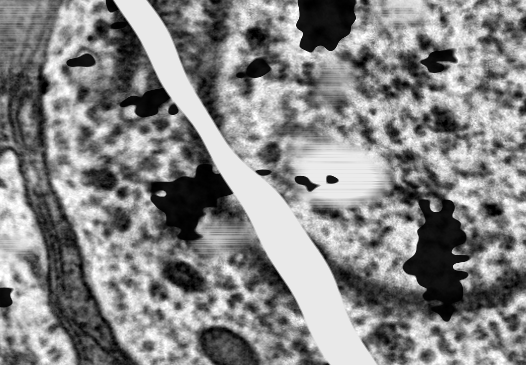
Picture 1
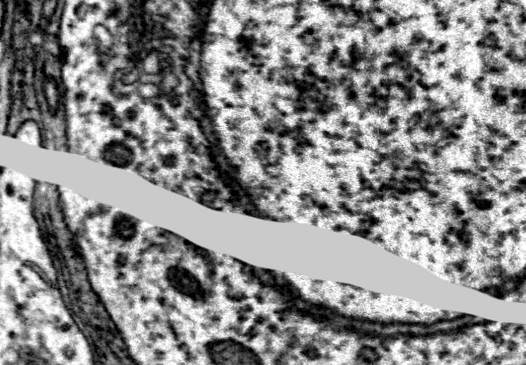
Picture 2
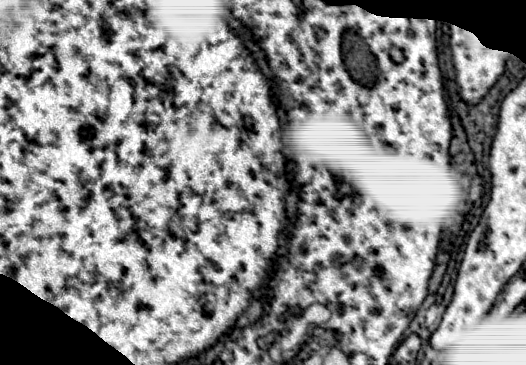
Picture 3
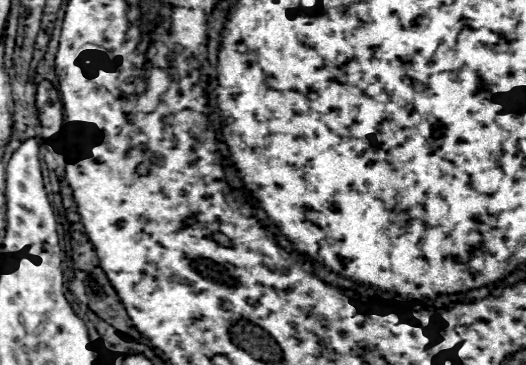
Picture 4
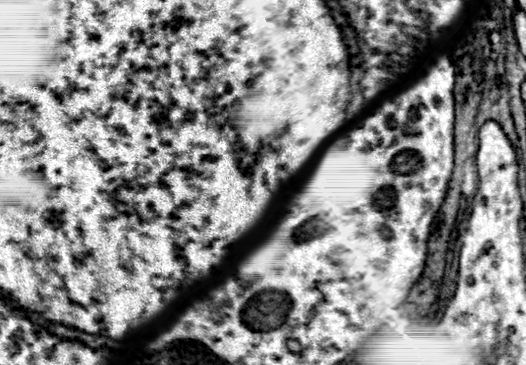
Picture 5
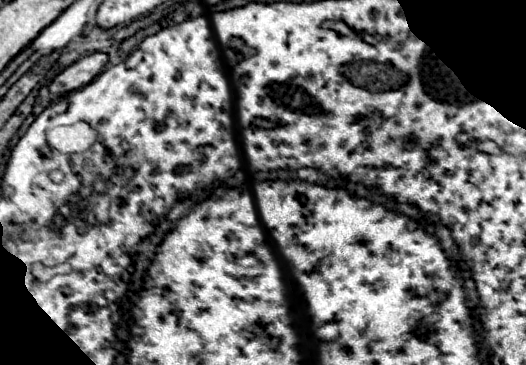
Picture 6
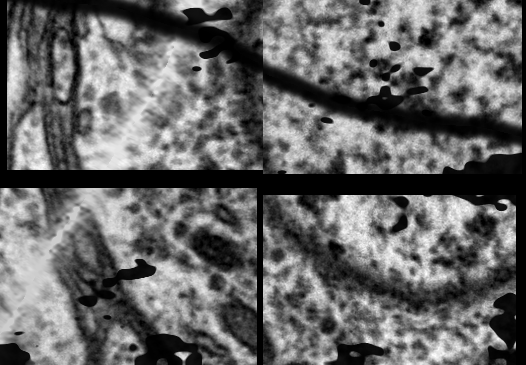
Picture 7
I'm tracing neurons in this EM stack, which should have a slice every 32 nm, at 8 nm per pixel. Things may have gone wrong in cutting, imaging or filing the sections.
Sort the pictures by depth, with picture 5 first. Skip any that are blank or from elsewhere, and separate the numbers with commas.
5, 2, 1, 3, 4, 7, 6

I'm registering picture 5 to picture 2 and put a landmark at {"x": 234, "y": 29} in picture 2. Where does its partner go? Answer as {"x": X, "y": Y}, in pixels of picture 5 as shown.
{"x": 307, "y": 55}

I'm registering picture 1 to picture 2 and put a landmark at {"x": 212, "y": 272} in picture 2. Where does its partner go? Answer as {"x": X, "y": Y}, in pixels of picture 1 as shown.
{"x": 204, "y": 262}

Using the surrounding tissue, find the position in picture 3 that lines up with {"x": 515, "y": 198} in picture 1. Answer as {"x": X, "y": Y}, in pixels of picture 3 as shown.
{"x": 78, "y": 32}

